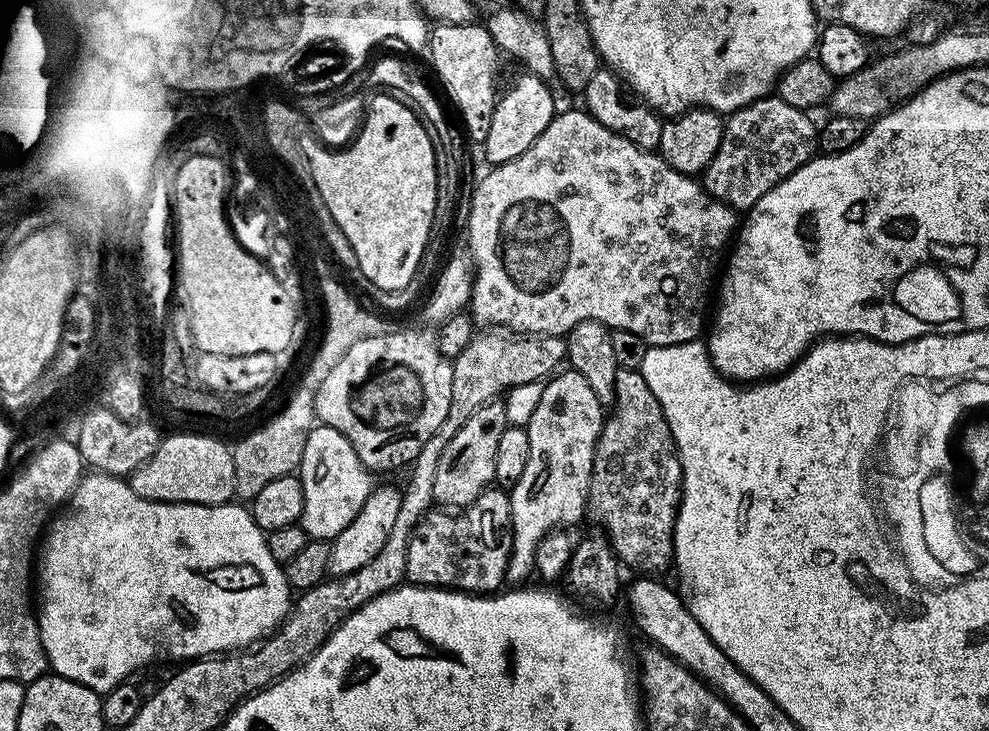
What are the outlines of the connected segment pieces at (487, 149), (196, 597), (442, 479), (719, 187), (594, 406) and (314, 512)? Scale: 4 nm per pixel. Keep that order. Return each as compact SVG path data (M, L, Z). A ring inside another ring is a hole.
M522 74L512 86L508 93L501 95L496 101L496 109L490 118L490 131L486 133L482 145L484 156L489 160L489 165L505 164L518 154L526 154L530 146L550 126L550 122L555 118L558 111L556 100L552 97L549 81L542 77L531 74Z
M93 471L91 474L85 475L77 485L76 492L67 501L66 507L63 509L63 512L65 511L64 516L57 515L51 521L50 532L52 528L52 536L45 535L42 540L42 552L44 548L44 609L42 607L39 609L38 619L40 621L40 637L44 642L44 652L48 656L51 671L55 675L65 676L68 680L84 684L86 687L93 688L94 691L103 694L111 690L114 686L125 683L131 677L128 676L131 672L136 672L139 668L146 667L155 656L173 656L174 659L180 660L176 662L187 662L202 656L215 656L225 652L244 650L271 636L284 623L284 619L288 617L288 613L294 603L294 592L288 586L288 579L284 577L283 567L274 558L274 554L270 554L267 535L256 525L251 511L247 507L239 508L239 506L244 507L236 502L226 504L167 504L166 502L158 502L157 500L147 500L133 490L131 483L127 479L118 476L107 476L104 472L98 471Z
M503 399L492 400L482 410L474 410L474 415L450 438L438 471L434 474L434 501L441 509L461 510L479 498L494 481L494 454L498 450L498 438L502 430L509 427L507 406Z
M775 94L750 102L724 120L718 154L702 174L702 187L709 196L729 204L737 213L747 213L778 182L797 172L818 152L818 124L807 111L789 106Z
M564 371L547 381L542 398L526 425L530 458L522 478L518 478L510 490L512 553L506 566L505 581L512 586L531 581L528 579L536 572L538 542L542 542L546 534L567 529L567 524L576 524L586 516L591 468L606 419L606 408L598 402L598 394L590 390L590 382L586 382L582 374Z
M317 423L309 432L306 448L302 453L298 475L304 487L304 513L300 524L313 540L331 542L362 510L366 498L374 487L373 473L354 454L354 446L338 430Z

